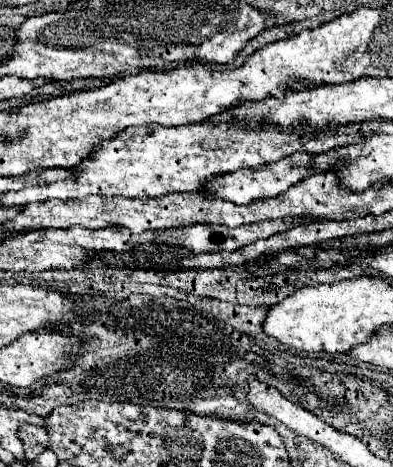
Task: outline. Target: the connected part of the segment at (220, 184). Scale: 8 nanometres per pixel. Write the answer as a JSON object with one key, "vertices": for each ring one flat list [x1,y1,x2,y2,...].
{"vertices":[[294,153,290,157,284,157,276,163,262,165,258,169,246,169,246,171,236,171,236,173,224,173,218,175,210,181,210,185,204,189,204,195,210,197,222,197,224,201,232,201,236,205,250,205,254,201,264,201,270,197,276,197,284,191,288,191,292,185,308,177,308,167,310,167,310,153]]}

